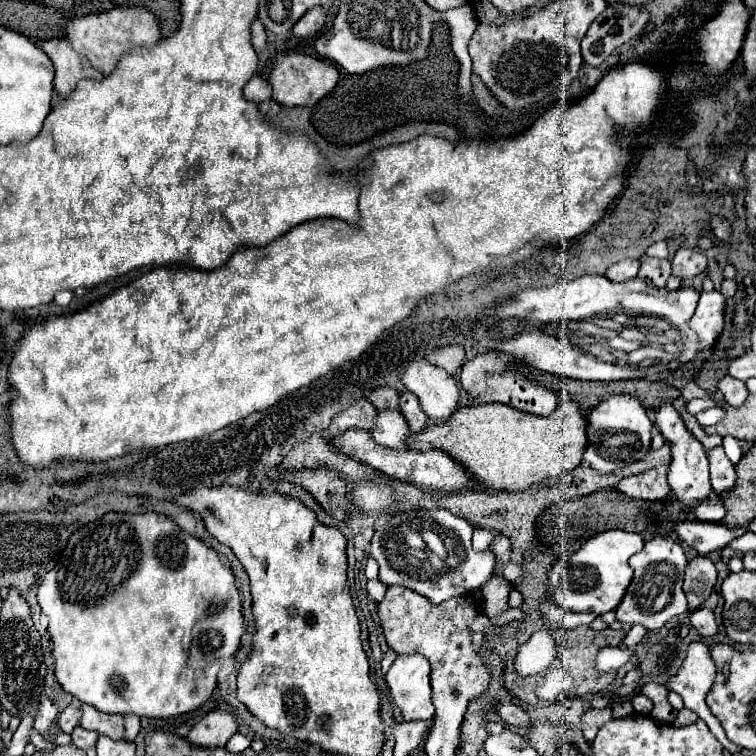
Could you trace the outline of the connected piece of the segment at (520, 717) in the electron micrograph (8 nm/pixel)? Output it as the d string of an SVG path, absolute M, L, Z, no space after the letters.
M502 701L500 707L498 707L498 713L500 713L500 717L502 717L502 721L504 721L506 725L522 725L524 729L530 727L530 717L528 717L528 713L526 713L520 705L516 705L516 703Z

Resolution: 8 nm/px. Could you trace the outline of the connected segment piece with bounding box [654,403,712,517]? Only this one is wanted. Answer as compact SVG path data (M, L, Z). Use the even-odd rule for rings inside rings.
M666 403L654 411L654 421L656 421L658 429L662 431L662 435L672 443L672 463L668 467L668 483L672 489L672 497L684 507L688 517L694 517L694 513L692 513L694 507L698 507L700 503L704 503L712 495L706 449L692 433L686 431L682 417L678 415L678 411L670 403Z

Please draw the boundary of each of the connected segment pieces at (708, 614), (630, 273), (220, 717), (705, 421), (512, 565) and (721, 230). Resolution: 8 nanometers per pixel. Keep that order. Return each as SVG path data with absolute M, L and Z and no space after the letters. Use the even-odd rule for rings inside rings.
M700 607L698 611L690 613L690 623L694 625L694 629L698 631L698 635L702 639L710 639L718 633L718 623L716 623L716 617L714 617L712 609Z
M624 259L620 263L614 263L608 271L606 271L606 277L610 281L628 281L632 277L638 275L638 269L640 269L640 261L636 259Z
M214 709L210 711L194 729L188 733L188 741L192 745L202 747L224 747L226 741L238 731L238 721L232 713Z
M710 407L710 409L706 409L706 411L700 411L700 413L696 415L696 421L698 421L700 427L708 427L708 425L716 425L716 423L722 419L722 415L724 415L722 409Z
M518 561L504 563L504 565L502 565L502 573L504 573L504 577L514 585L514 583L518 583L518 581L522 579L522 565L520 565Z
M712 217L712 229L714 229L714 235L720 239L720 241L724 241L728 235L730 235L730 227L728 227L728 221L724 221L724 219L720 219L720 217Z

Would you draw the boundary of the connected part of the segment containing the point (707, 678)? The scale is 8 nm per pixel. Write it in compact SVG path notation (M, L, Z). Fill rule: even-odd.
M704 641L690 643L688 653L686 653L686 659L682 661L682 669L678 671L676 677L672 677L672 679L668 681L668 689L674 691L674 693L678 693L678 695L684 699L684 707L686 707L686 709L698 713L698 717L706 721L708 729L714 733L714 737L722 743L724 748L729 750L731 754L738 753L741 751L741 748L728 741L726 733L724 733L724 729L722 729L722 725L720 725L720 721L712 715L712 711L710 711L708 705L706 705L706 695L708 695L708 689L712 689L714 677L716 677L716 663L712 661L710 647L708 647Z

